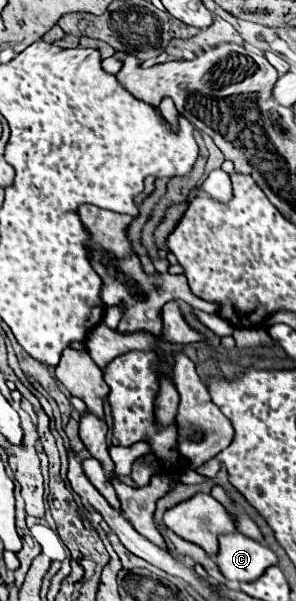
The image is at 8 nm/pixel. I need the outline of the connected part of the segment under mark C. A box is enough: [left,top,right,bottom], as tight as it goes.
[215,533,277,583]

